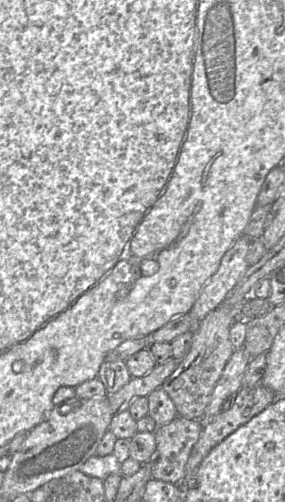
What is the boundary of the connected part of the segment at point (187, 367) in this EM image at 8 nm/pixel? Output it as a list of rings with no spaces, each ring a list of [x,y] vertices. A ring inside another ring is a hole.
[[[217,307],[196,323],[192,331],[191,349],[161,385],[172,399],[178,416],[199,420],[204,418],[214,387],[235,350],[230,340],[230,328],[238,316],[239,308]]]

